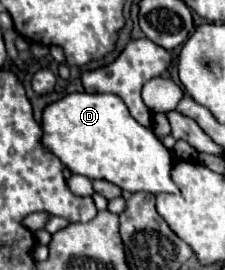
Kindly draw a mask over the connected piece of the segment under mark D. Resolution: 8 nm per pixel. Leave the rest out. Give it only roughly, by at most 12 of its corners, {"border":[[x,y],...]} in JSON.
{"border":[[114,94],[46,106],[42,144],[74,174],[178,192],[172,154]]}

